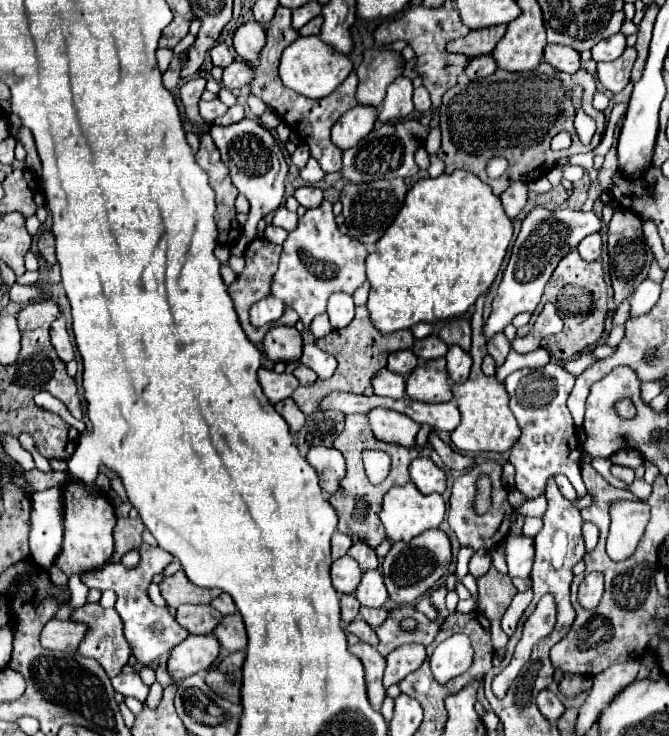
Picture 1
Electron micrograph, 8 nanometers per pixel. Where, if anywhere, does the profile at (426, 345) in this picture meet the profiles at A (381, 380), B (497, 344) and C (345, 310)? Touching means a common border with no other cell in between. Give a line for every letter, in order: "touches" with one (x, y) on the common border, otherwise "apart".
A: apart
B: apart
C: apart

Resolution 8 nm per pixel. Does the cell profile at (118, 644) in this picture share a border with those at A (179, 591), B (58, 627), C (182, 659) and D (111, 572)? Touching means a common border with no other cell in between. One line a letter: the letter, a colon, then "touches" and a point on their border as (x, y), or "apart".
A: apart
B: touches (85, 631)
C: apart
D: touches (122, 630)

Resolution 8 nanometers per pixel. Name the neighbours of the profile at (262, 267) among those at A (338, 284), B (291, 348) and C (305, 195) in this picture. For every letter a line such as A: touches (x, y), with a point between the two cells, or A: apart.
A: touches (270, 291)
B: touches (263, 338)
C: apart

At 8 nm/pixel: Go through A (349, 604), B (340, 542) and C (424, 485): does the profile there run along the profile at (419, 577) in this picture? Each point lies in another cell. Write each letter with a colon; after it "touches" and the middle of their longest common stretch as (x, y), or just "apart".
A: apart
B: apart
C: apart

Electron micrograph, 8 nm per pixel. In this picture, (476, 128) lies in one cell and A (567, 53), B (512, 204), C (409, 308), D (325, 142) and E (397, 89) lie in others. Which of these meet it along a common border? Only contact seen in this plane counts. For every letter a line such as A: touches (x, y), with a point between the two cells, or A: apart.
A: touches (555, 67)
B: touches (511, 181)
C: touches (477, 176)
D: apart
E: apart

